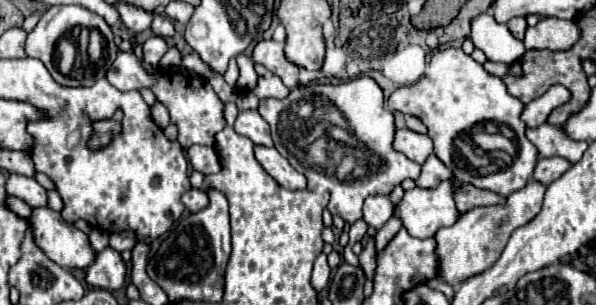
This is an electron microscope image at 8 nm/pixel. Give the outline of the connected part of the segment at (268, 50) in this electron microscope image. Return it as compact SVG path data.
M260 40L254 46L254 54L252 60L256 64L262 64L264 68L268 68L272 74L280 76L282 82L288 88L298 86L298 68L286 60L284 56L284 42L276 42L276 40Z

